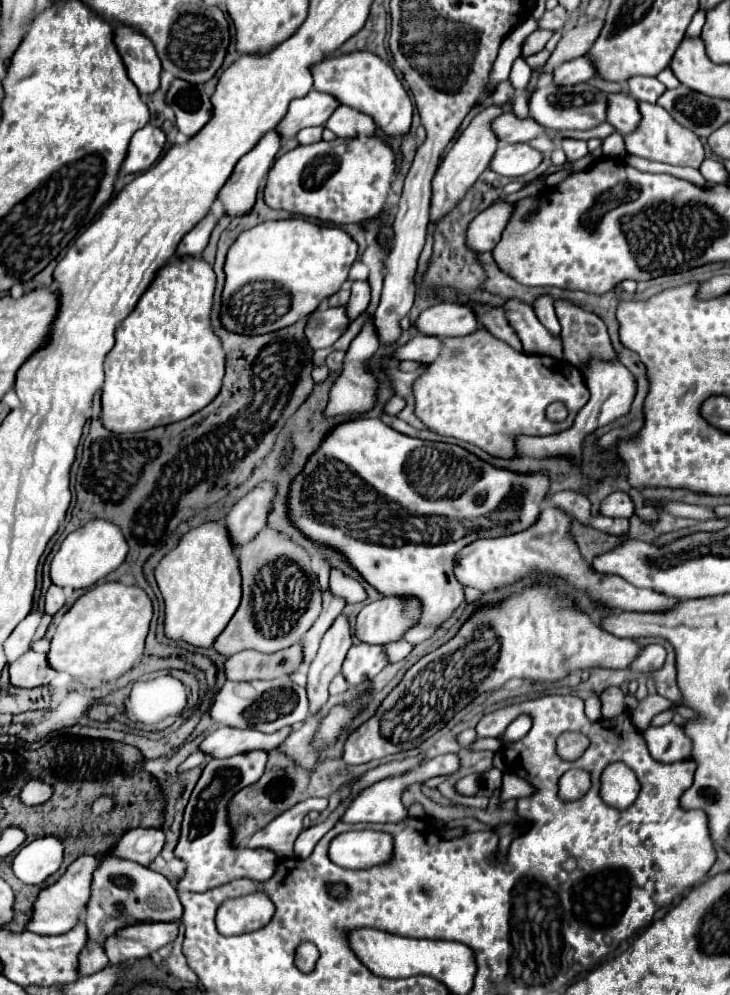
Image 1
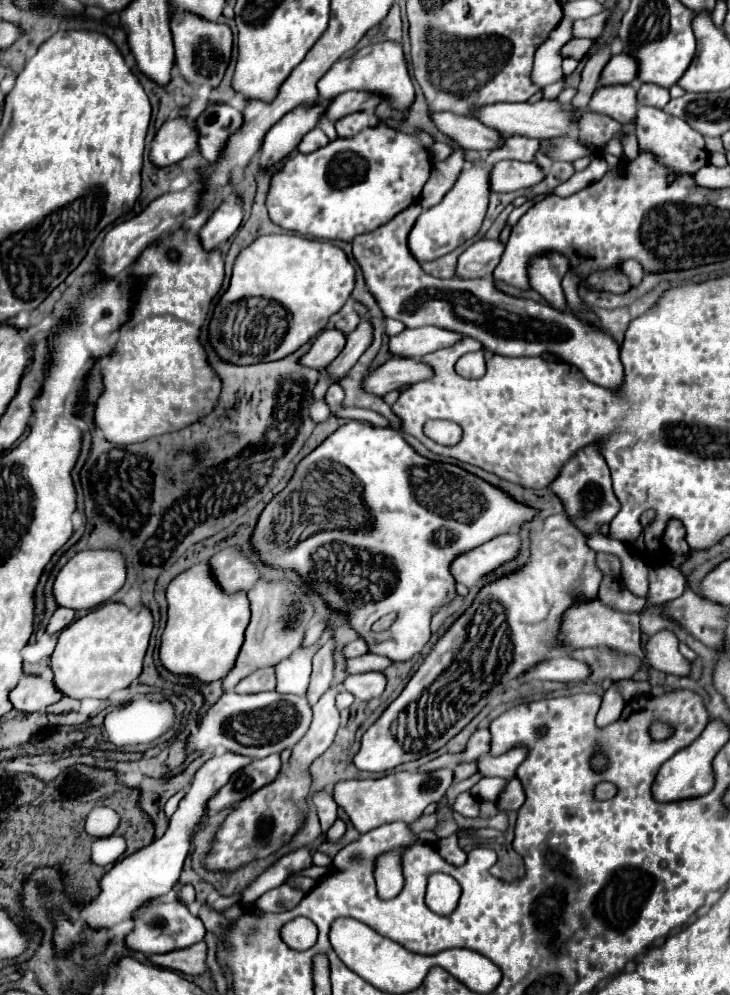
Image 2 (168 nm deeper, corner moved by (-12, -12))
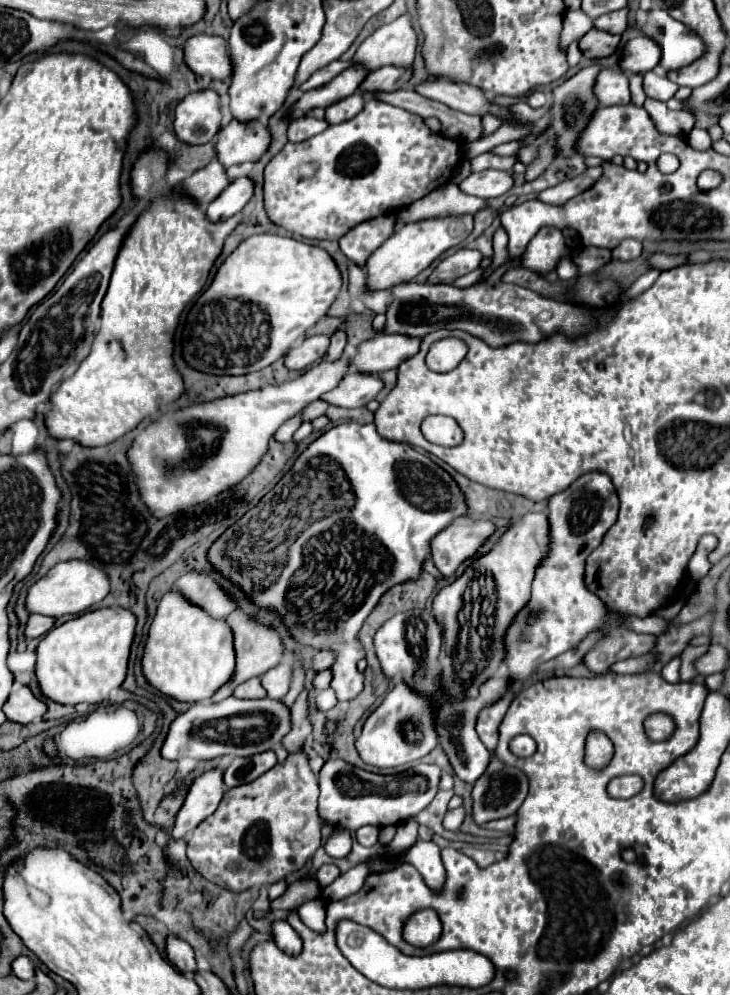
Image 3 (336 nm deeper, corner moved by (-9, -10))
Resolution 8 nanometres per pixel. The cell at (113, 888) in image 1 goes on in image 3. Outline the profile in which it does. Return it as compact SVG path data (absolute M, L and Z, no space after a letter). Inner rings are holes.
M167 936L167 940L165 940L165 954L167 954L169 962L183 974L189 974L189 972L193 972L197 968L191 944L185 942L179 936Z

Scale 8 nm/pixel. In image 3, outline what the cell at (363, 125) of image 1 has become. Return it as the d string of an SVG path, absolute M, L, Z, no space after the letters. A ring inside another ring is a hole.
M355 92L353 96L347 96L345 100L339 100L337 104L333 104L333 106L329 106L329 108L325 110L327 122L329 122L329 124L345 122L345 120L357 116L357 114L363 110L363 104L365 104L363 96L361 96L359 92Z

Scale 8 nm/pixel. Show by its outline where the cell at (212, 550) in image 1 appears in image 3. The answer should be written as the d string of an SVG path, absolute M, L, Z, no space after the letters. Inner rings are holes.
M177 590L167 592L159 602L157 616L149 628L141 664L145 678L165 696L181 702L209 700L235 670L233 632L225 618L209 618L205 610L185 602Z

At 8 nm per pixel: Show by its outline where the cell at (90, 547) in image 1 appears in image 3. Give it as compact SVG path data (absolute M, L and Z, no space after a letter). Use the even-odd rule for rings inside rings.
M73 560L73 562L59 562L53 566L39 582L35 582L29 588L27 594L27 610L31 614L45 614L61 618L65 614L79 614L101 602L109 594L109 576L85 560Z

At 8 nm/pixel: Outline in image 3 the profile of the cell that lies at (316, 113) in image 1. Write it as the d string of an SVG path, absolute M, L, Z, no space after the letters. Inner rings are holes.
M383 66L375 72L371 72L359 86L361 94L377 94L377 92L393 92L399 88L405 88L411 78L411 68L395 68L395 66Z

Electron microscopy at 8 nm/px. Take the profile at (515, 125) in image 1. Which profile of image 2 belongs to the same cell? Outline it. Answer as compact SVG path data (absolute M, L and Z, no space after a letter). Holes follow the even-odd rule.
M436 112L430 116L430 120L436 124L436 128L448 136L452 142L456 142L464 150L478 150L478 152L490 152L500 148L504 142L502 138L476 118L460 116L454 112Z

